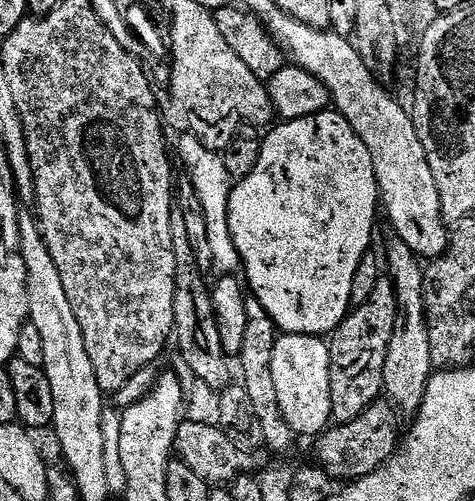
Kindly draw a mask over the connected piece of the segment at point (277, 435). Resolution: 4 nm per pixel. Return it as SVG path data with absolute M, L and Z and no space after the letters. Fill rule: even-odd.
M253 297L248 298L245 313L249 317L249 325L245 325L245 342L241 345L241 353L237 357L237 367L239 363L240 369L243 370L241 382L249 393L249 398L253 400L253 409L261 421L262 446L268 447L271 451L287 451L291 447L293 434L285 417L282 416L276 386L273 385L273 347L277 338L277 328L269 313L265 313L263 306Z

